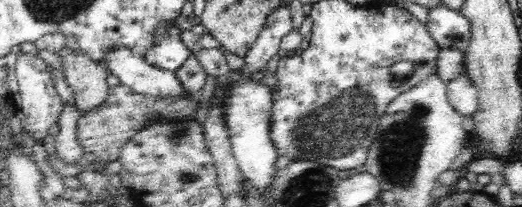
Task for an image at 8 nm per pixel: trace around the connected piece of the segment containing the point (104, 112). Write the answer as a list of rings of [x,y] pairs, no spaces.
[[[119,84],[110,88],[109,95],[97,108],[81,115],[77,120],[77,139],[85,153],[94,154],[99,162],[107,164],[119,160],[121,148],[133,138],[136,132],[148,127],[149,123],[189,122],[195,118],[196,112],[197,106],[192,98],[146,96]]]

